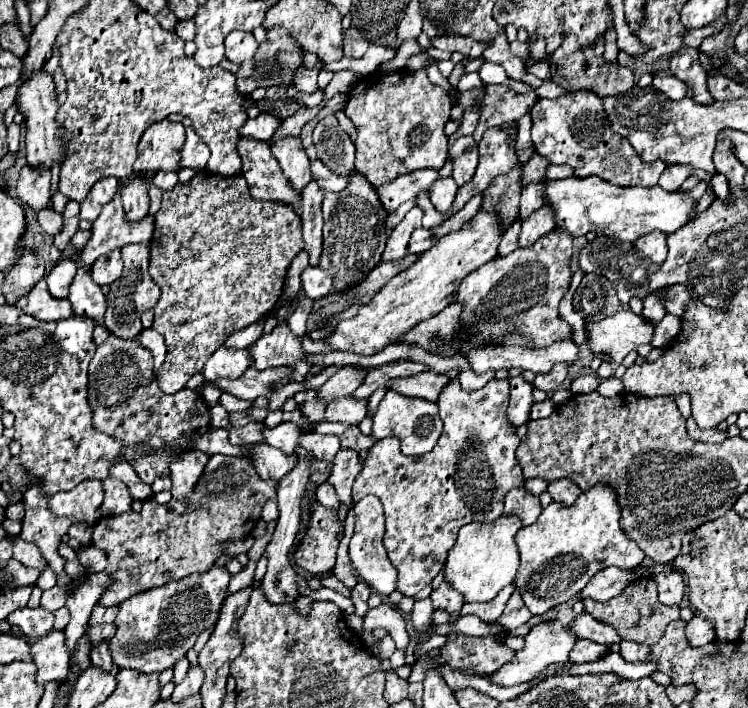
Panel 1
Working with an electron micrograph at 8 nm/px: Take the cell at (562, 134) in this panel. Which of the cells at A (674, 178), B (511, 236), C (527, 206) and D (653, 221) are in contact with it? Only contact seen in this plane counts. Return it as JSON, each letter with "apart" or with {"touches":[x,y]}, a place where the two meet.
{"A":{"touches":[661,174]},"B":"apart","C":"apart","D":{"touches":[613,183]}}

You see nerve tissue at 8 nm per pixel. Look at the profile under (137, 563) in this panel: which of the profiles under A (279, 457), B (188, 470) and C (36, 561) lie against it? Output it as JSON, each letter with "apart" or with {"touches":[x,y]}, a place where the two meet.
{"A":{"touches":[257,470]},"B":{"touches":[195,484]},"C":"apart"}

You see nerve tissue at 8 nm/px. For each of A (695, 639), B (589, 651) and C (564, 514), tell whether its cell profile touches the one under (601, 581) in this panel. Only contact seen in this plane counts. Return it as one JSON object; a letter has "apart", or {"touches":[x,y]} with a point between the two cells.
{"A":"apart","B":"apart","C":{"touches":[599,572]}}

